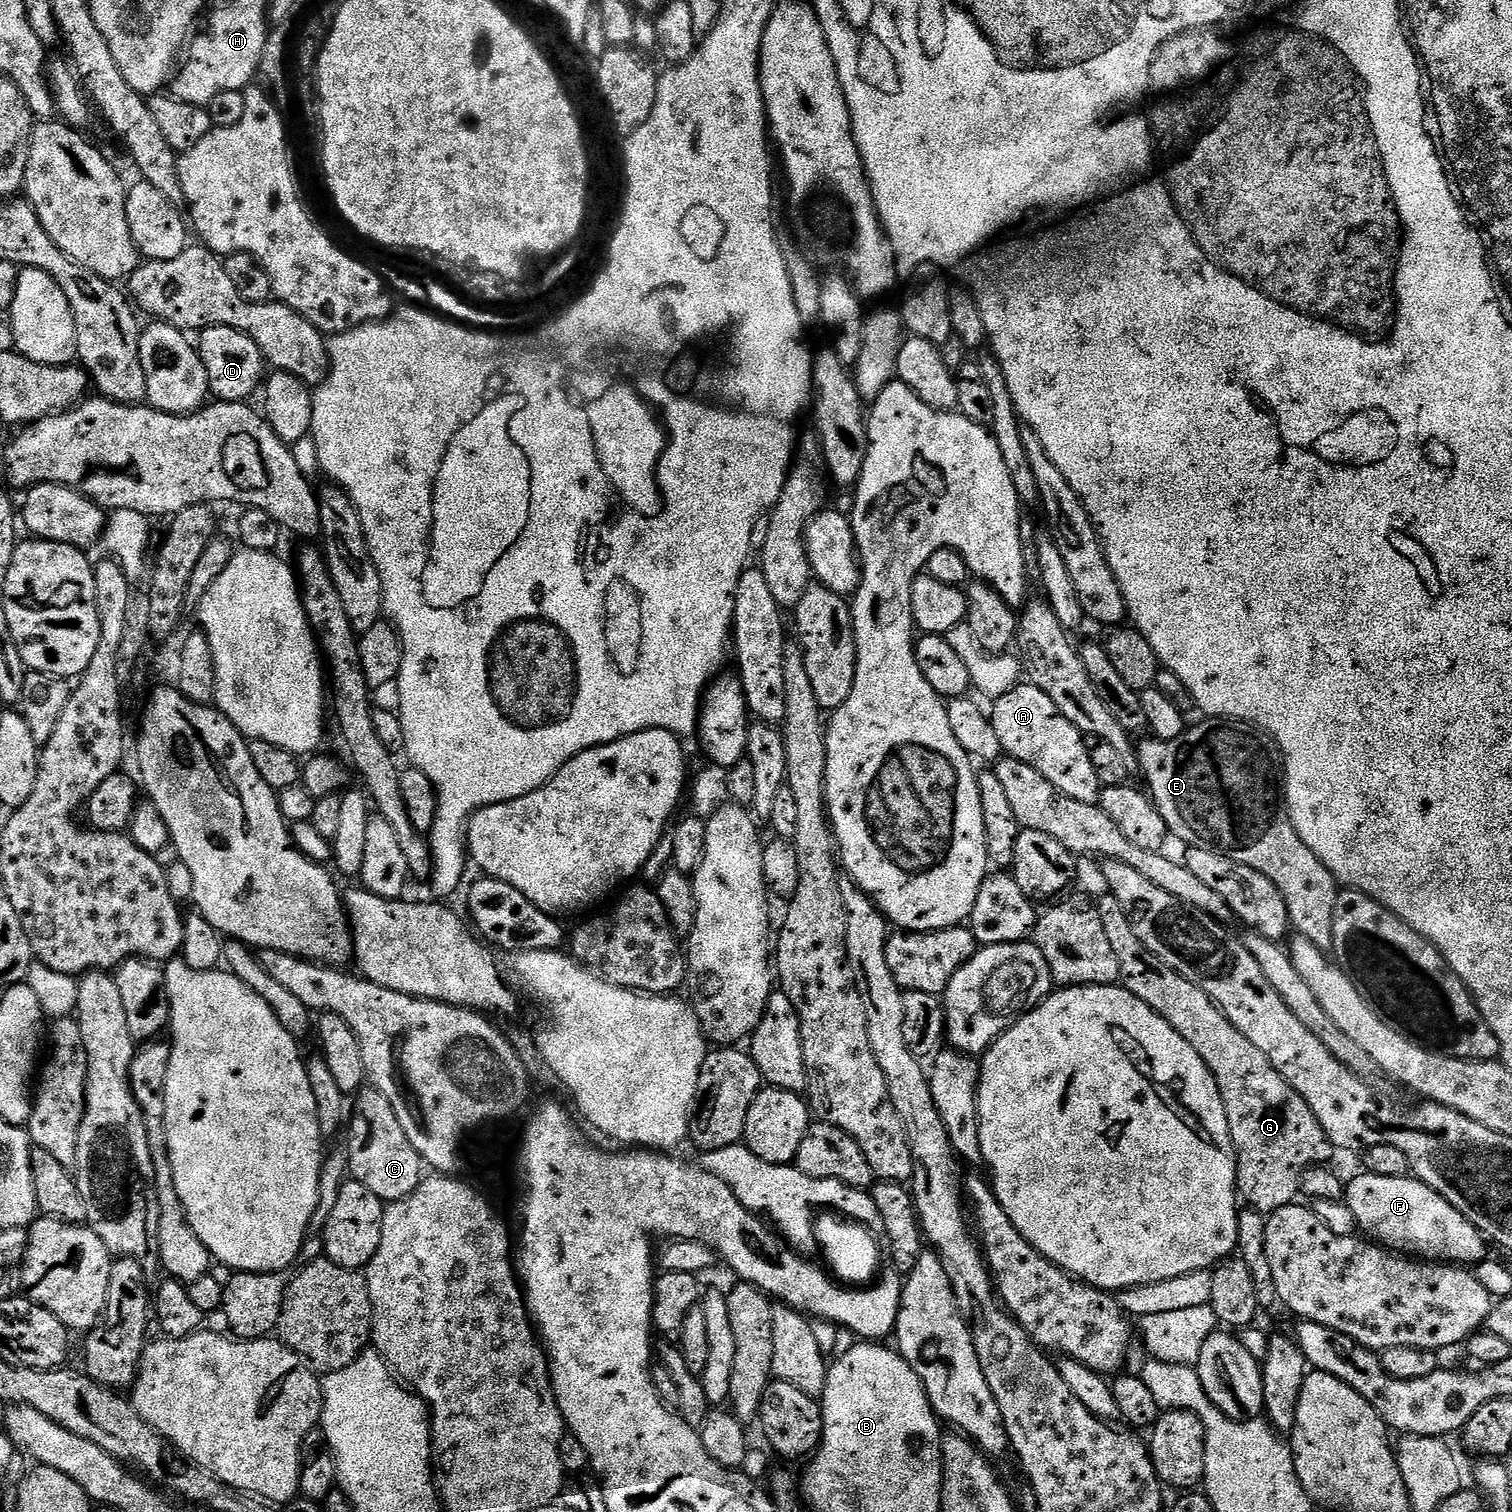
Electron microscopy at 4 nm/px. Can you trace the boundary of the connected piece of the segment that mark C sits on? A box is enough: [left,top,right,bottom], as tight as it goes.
[346,1086,422,1202]

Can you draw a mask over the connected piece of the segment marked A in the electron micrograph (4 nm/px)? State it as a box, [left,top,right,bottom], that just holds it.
[990,682,1102,804]

